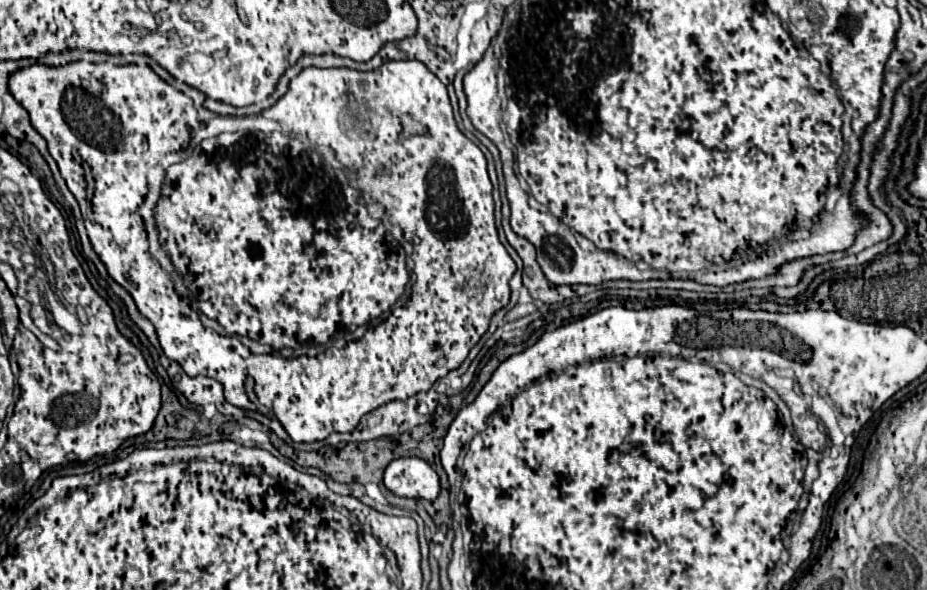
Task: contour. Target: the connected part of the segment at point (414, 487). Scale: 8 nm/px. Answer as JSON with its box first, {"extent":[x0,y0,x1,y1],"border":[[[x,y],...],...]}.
{"extent":[385,458,441,500],"border":[[[397,458],[385,470],[385,486],[397,496],[435,500],[441,492],[437,472],[423,458]]]}

